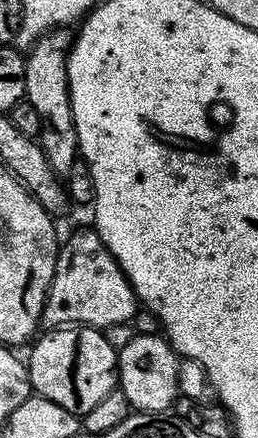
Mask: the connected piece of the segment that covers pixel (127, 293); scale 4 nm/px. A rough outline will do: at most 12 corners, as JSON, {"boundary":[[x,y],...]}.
{"boundary":[[98,233],[61,243],[43,327],[129,323],[139,306]]}

